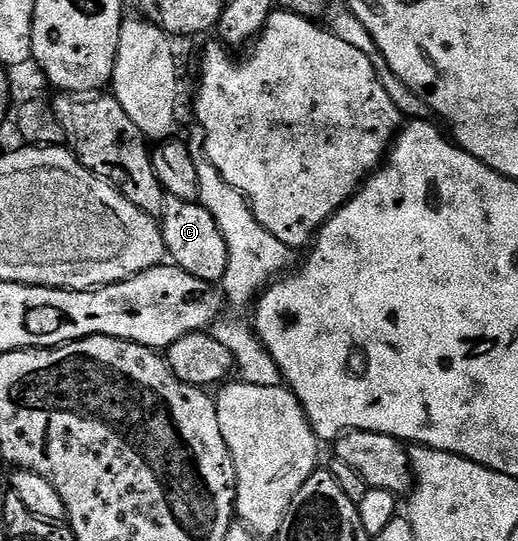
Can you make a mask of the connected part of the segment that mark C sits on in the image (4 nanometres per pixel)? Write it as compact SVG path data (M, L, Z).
M169 198L162 216L164 249L167 258L181 267L190 277L198 277L213 285L219 284L226 273L228 250L226 241L210 213L200 202L187 203L181 199Z

